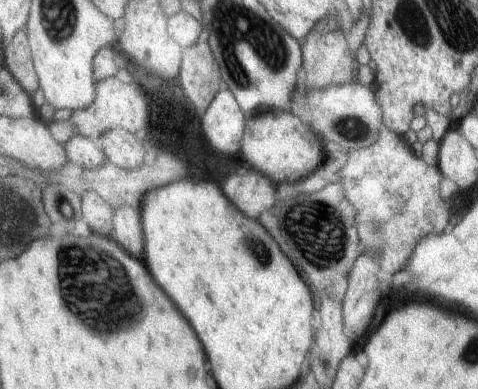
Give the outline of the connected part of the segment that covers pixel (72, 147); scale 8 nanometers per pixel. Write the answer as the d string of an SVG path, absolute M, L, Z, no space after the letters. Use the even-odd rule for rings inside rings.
M77 132L77 136L65 144L67 150L67 158L69 162L77 164L77 166L85 166L85 168L99 168L105 162L109 162L109 158L105 156L101 142L93 140L93 138L85 138Z

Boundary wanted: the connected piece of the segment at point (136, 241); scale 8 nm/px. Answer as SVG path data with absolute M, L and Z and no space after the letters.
M119 206L115 210L117 212L115 212L115 234L113 234L113 240L117 240L135 258L143 260L143 248L145 248L143 210L135 208L135 206Z

